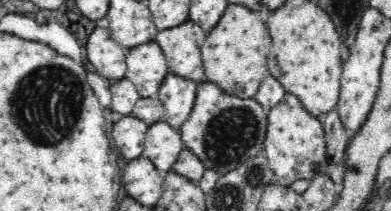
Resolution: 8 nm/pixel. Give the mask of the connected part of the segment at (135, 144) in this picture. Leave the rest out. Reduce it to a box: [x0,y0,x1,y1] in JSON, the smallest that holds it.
[112,115,148,161]

